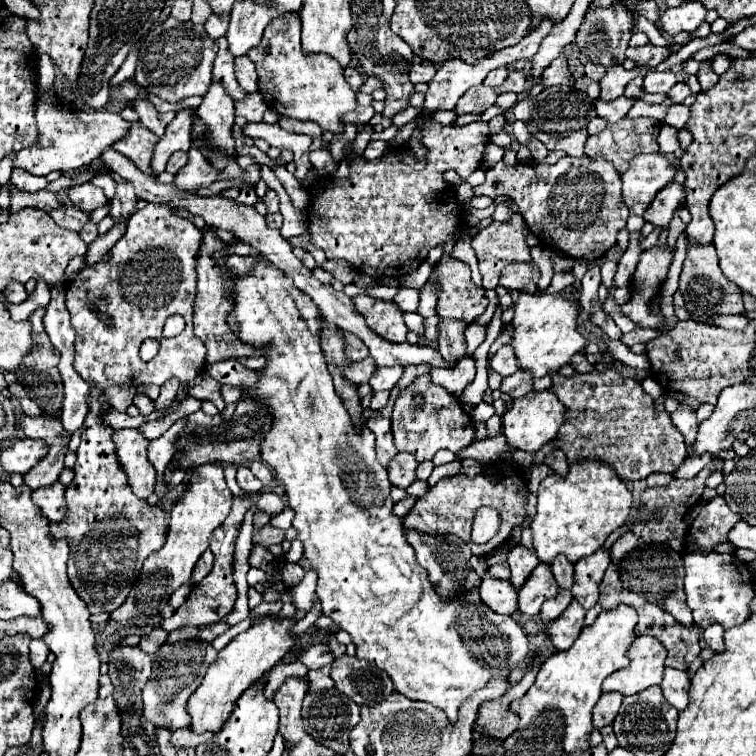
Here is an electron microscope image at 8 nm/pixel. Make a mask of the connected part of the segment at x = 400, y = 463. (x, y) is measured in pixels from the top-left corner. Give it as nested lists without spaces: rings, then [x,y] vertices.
[[[399,453],[389,467],[389,479],[395,487],[409,487],[415,481],[417,461],[411,459],[409,453]]]

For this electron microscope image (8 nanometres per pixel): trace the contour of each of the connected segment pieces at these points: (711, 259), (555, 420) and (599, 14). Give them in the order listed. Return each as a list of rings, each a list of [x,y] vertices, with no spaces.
[[[689,241],[687,247],[687,259],[683,263],[679,289],[685,297],[685,309],[691,317],[699,321],[707,321],[709,317],[715,317],[713,313],[743,313],[743,293],[739,287],[735,287],[731,281],[725,279],[719,267],[719,259],[713,245],[697,245],[695,241]]]
[[[549,389],[533,391],[525,397],[511,399],[511,407],[503,415],[503,435],[507,437],[507,443],[515,449],[523,451],[539,451],[547,441],[557,437],[559,427],[565,423],[565,407],[559,403],[557,395]]]
[[[617,3],[615,7],[607,7],[607,9],[591,9],[585,15],[585,21],[577,31],[577,47],[595,65],[609,67],[609,65],[623,63],[625,51],[627,51],[627,45],[629,45],[629,39],[631,39],[633,23],[635,23],[635,19],[633,19],[631,13],[627,13],[625,3]]]

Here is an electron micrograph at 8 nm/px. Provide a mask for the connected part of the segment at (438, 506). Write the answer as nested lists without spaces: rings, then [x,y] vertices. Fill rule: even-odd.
[[[509,463],[497,465],[497,475],[489,473],[485,469],[475,477],[459,473],[459,475],[441,479],[423,497],[419,497],[415,507],[409,511],[409,515],[403,517],[403,527],[417,529],[421,533],[431,533],[431,535],[447,535],[447,533],[459,535],[471,547],[471,551],[475,555],[487,555],[489,551],[493,551],[495,547],[499,547],[501,543],[505,543],[509,539],[511,527],[523,523],[527,497],[529,497],[529,489],[527,489],[523,473]],[[479,507],[495,507],[499,511],[499,517],[501,517],[501,529],[485,545],[475,545],[471,541],[473,517],[475,517]]]

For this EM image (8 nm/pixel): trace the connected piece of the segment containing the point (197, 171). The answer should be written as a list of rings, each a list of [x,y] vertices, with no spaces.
[[[191,145],[189,163],[173,177],[173,185],[177,189],[195,193],[197,187],[209,187],[217,177],[219,171],[215,171],[215,167],[211,165],[209,155],[203,153],[199,145]]]

